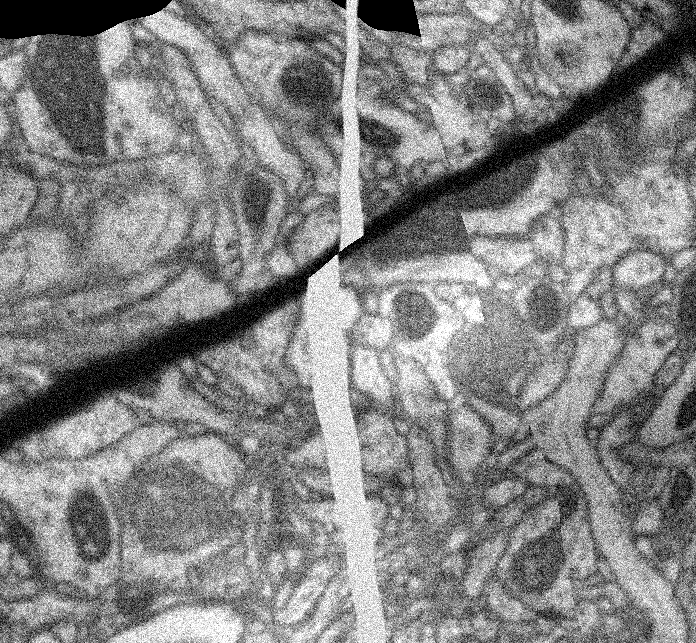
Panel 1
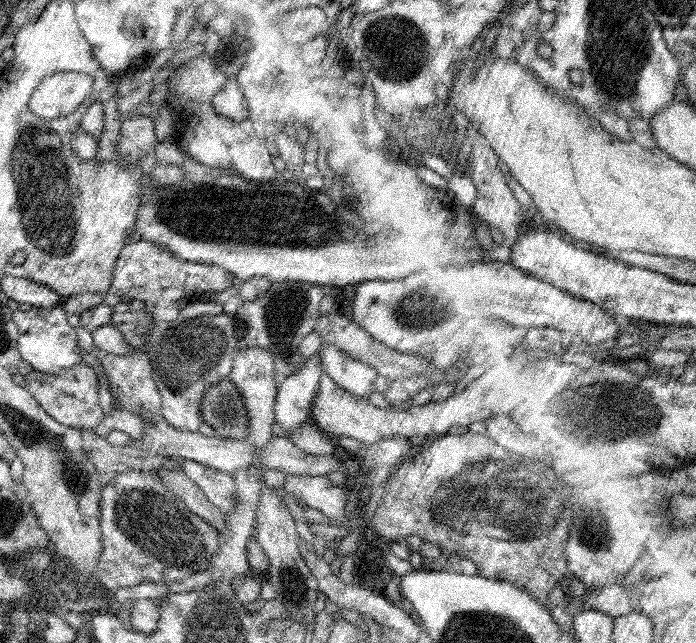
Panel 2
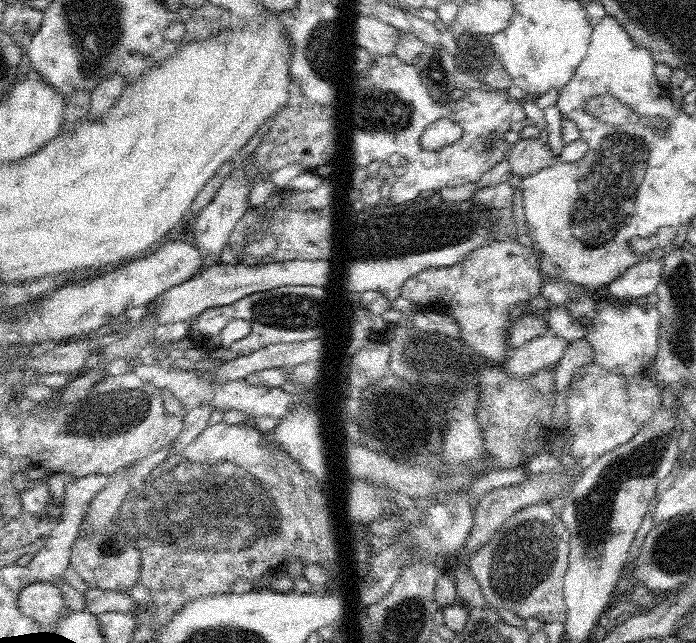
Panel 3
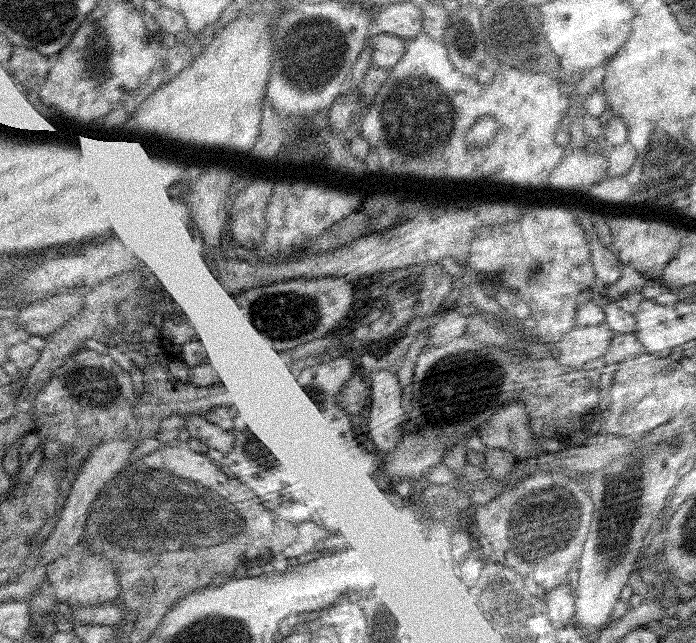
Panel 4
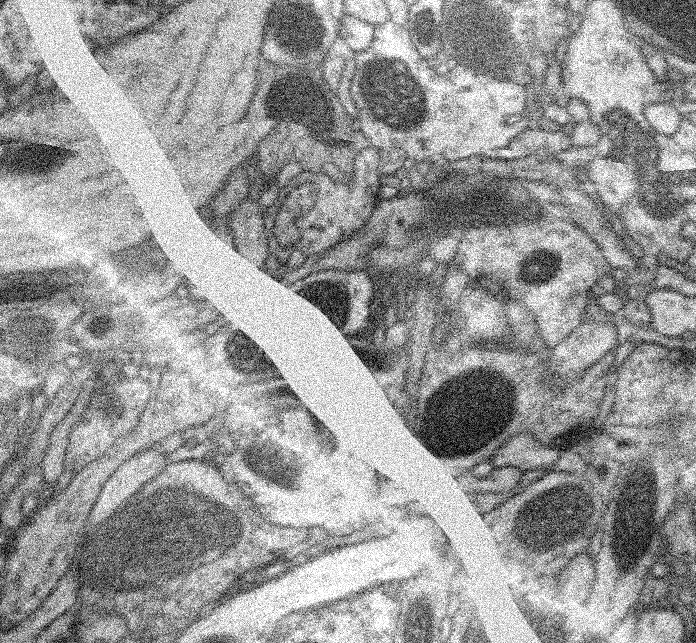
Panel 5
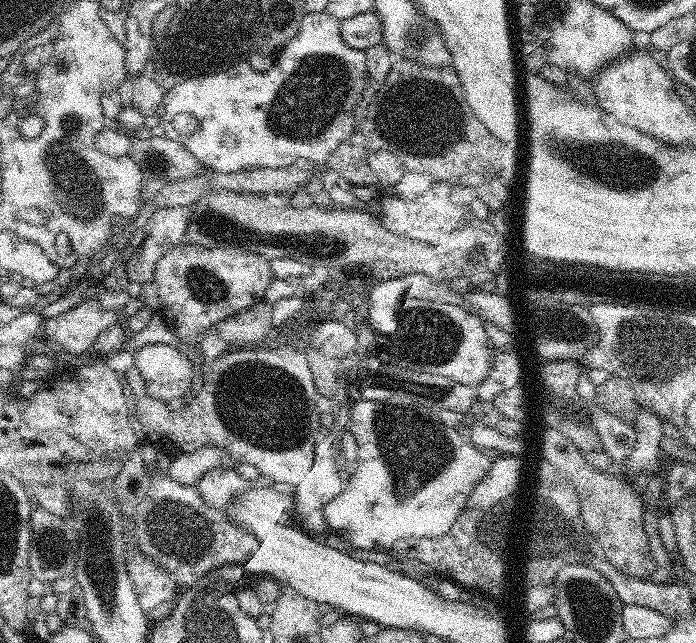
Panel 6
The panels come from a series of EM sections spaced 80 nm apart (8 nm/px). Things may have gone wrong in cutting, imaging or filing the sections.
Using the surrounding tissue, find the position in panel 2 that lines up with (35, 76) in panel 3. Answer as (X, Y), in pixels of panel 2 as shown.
(674, 91)

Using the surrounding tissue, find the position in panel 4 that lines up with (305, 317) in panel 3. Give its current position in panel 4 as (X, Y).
(289, 322)

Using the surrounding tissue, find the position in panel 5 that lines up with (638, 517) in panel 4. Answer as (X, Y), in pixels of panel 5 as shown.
(658, 502)

